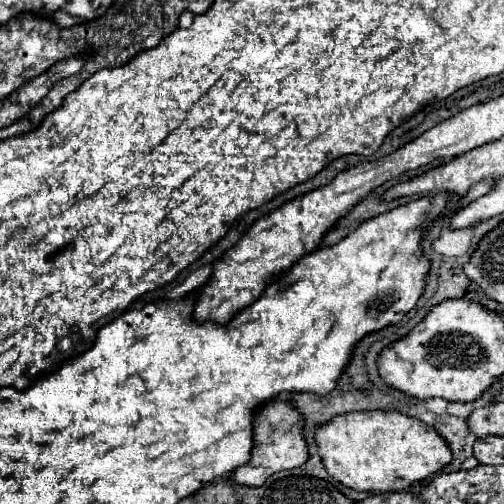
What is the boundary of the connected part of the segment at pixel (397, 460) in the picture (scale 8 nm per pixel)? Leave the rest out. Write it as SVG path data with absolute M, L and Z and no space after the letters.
M360 411L340 415L314 433L324 469L342 485L356 491L402 491L442 471L452 453L434 427L398 411Z

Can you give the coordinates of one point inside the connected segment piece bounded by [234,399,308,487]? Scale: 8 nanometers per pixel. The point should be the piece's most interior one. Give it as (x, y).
(278, 445)

